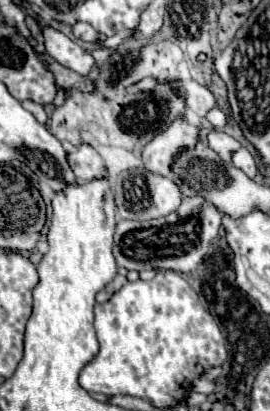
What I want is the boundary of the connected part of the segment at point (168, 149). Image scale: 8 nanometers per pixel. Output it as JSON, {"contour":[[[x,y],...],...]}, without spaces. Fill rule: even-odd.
{"contour":[[[177,117],[163,133],[155,135],[155,139],[147,143],[143,149],[143,163],[151,173],[169,177],[175,157],[181,151],[195,147],[197,141],[199,127],[189,123],[185,117]]]}

